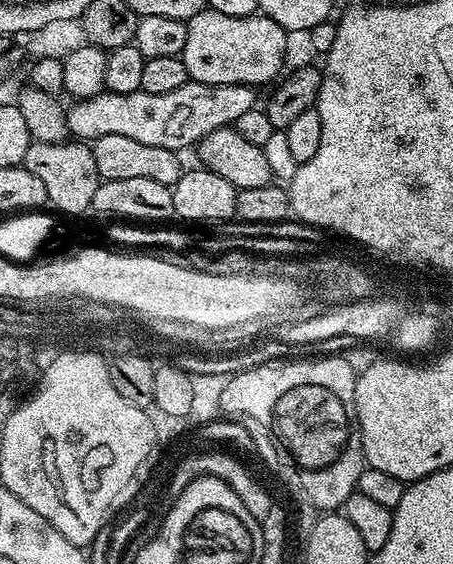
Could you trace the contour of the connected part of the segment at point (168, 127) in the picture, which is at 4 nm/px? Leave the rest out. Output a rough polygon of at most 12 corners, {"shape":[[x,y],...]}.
{"shape":[[189,80],[67,110],[84,143],[126,135],[191,150],[257,108],[257,90]]}

